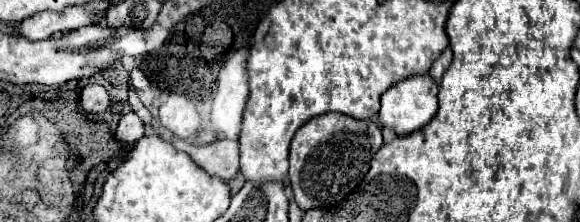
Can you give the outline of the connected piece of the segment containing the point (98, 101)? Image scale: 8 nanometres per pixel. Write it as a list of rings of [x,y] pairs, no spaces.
[[[92,84],[92,86],[82,88],[80,106],[86,114],[104,114],[106,110],[110,110],[112,100],[110,100],[110,94],[104,86]]]

